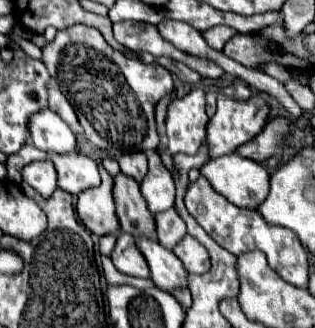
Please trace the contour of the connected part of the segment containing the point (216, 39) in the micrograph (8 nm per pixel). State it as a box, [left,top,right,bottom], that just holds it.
[202,25,236,49]

